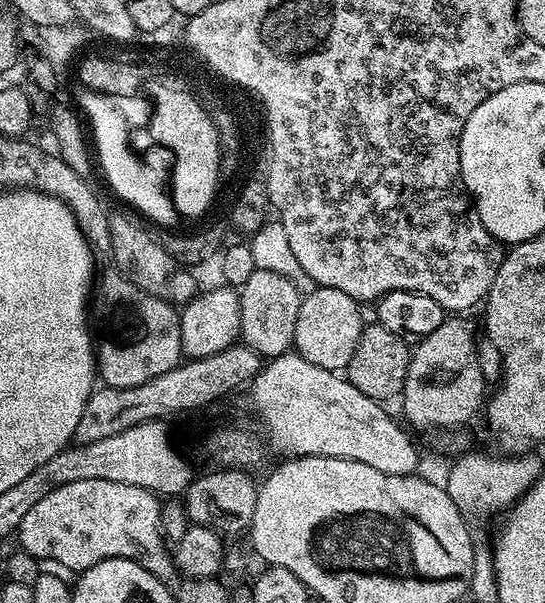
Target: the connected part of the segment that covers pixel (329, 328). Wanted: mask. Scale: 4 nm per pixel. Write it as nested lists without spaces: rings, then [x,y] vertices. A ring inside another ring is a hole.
[[[315,287],[312,290],[311,294],[303,297],[297,311],[294,352],[319,367],[346,370],[349,359],[353,359],[353,351],[357,351],[357,339],[361,339],[365,324],[363,313],[359,310],[362,309],[360,302],[333,287]]]

